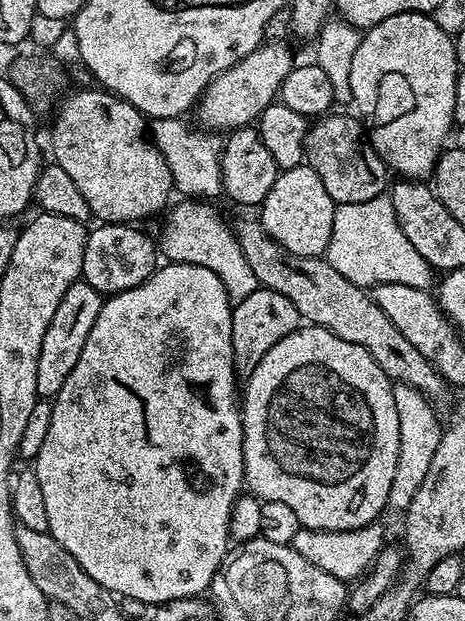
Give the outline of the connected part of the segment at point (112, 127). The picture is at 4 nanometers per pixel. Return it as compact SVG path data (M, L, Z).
M93 88L78 89L61 98L62 106L54 117L54 134L50 137L50 145L54 148L53 164L64 167L64 172L72 178L72 183L76 183L80 195L84 195L84 203L88 203L91 214L99 217L99 222L142 223L138 221L153 213L161 214L171 204L170 193L175 192L175 187L168 163L164 163L164 155L160 155L154 146L147 118L142 116L141 111L117 93Z

